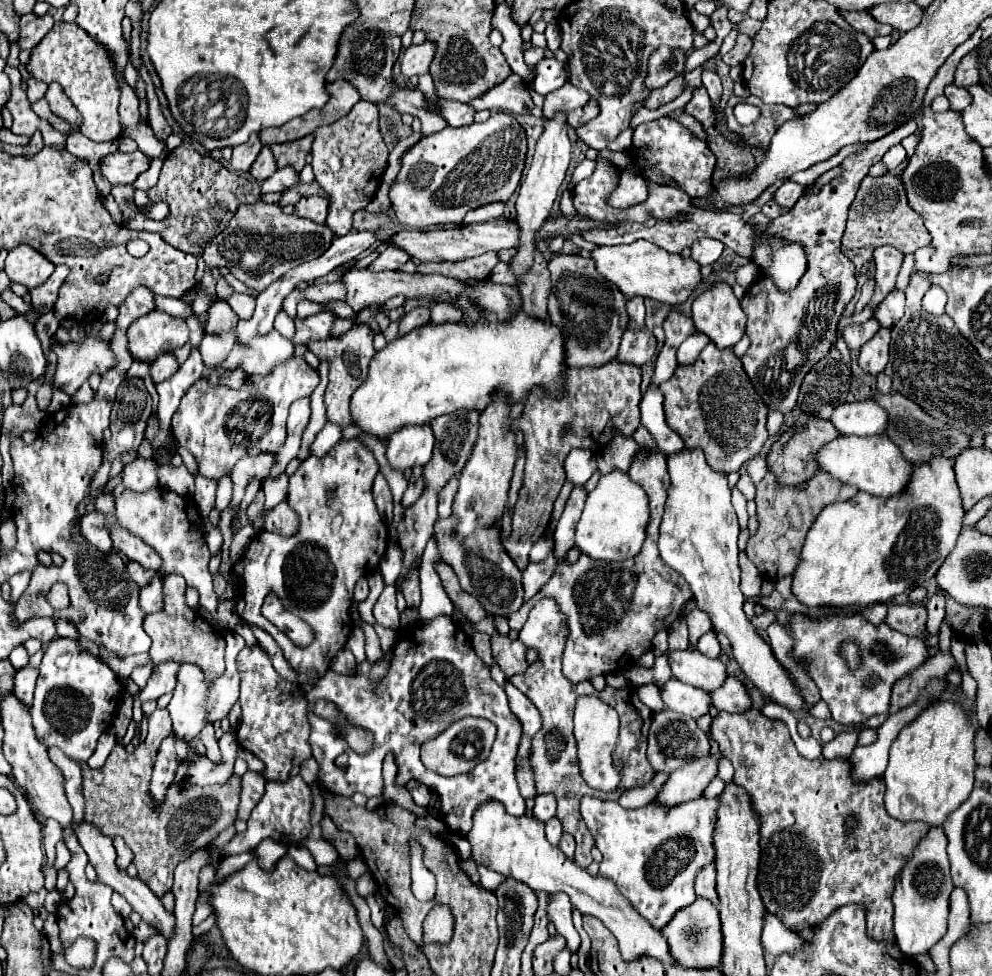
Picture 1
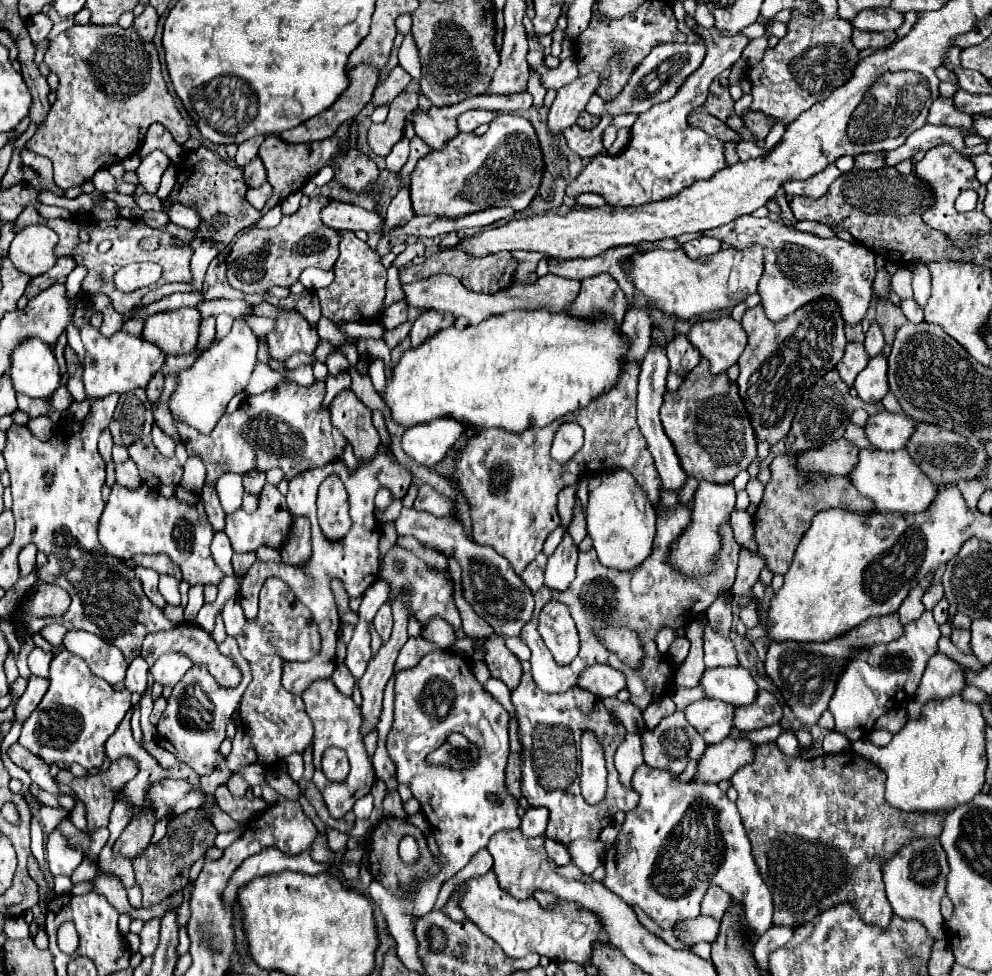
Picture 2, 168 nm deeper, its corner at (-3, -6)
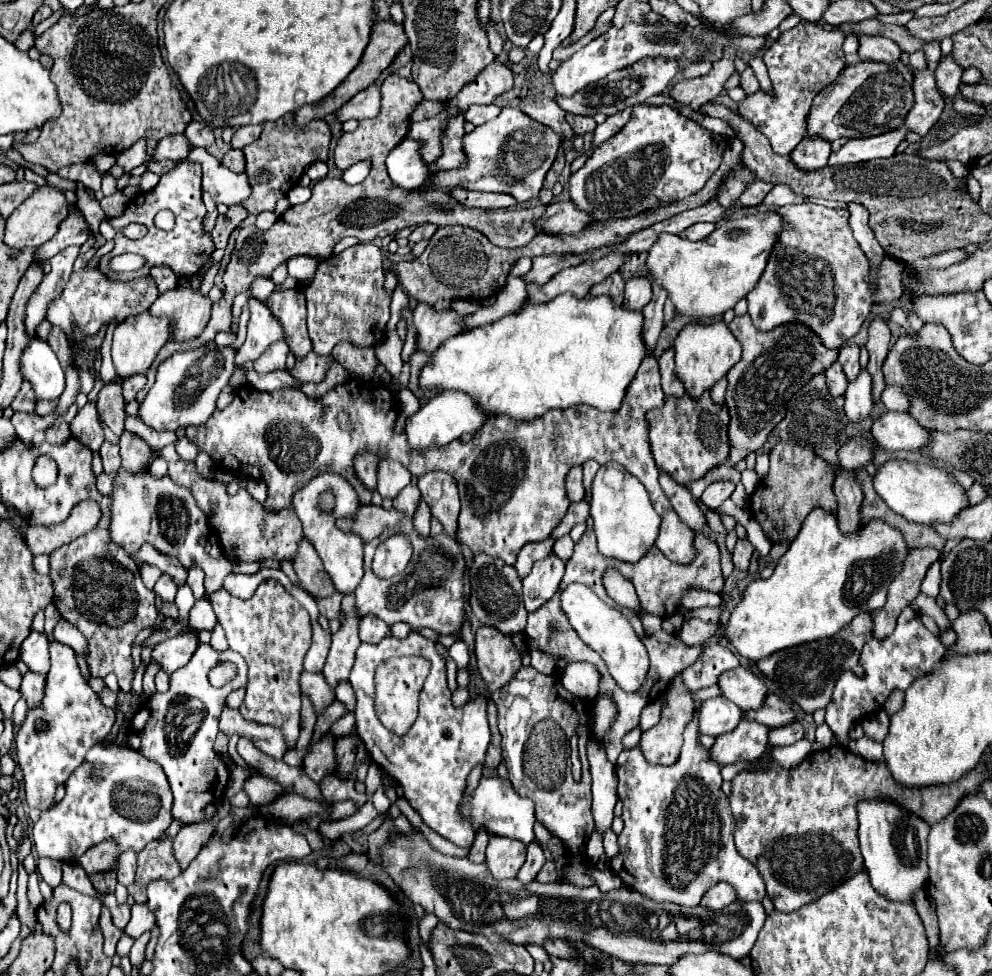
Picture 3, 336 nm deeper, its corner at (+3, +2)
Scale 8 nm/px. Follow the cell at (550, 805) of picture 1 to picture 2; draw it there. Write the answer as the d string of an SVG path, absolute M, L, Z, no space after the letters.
M530 808L520 824L520 830L524 836L538 836L544 834L548 824L548 810L546 808Z

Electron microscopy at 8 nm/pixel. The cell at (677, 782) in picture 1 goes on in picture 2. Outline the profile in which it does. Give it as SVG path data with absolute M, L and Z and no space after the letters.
M746 738L738 740L722 740L706 748L702 760L696 766L694 782L712 782L718 784L722 780L730 780L732 774L746 766L754 758L754 746Z

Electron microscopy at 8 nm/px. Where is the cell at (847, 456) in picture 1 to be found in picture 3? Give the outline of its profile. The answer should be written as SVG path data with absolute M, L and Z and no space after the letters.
M888 460L886 464L882 464L874 478L874 488L892 512L904 516L914 524L924 526L950 524L960 514L960 510L970 506L966 490L950 474L932 466L920 466L906 460Z

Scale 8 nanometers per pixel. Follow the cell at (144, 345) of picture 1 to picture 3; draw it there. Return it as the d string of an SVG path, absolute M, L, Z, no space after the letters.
M180 286L160 294L152 304L150 314L168 316L176 324L176 328L172 328L174 340L184 342L202 334L210 320L210 306L212 300L208 296L190 286Z

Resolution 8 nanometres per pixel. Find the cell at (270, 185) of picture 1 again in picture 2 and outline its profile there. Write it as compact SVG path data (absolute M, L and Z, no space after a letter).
M266 182L266 184L262 184L260 188L250 188L250 192L246 194L246 200L256 208L256 210L262 210L264 208L264 204L270 200L270 196L272 196L272 186Z

